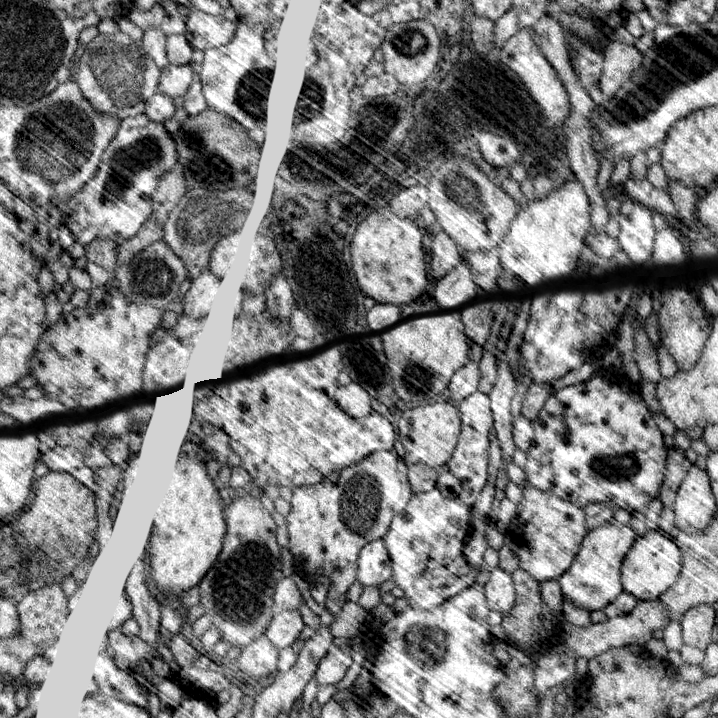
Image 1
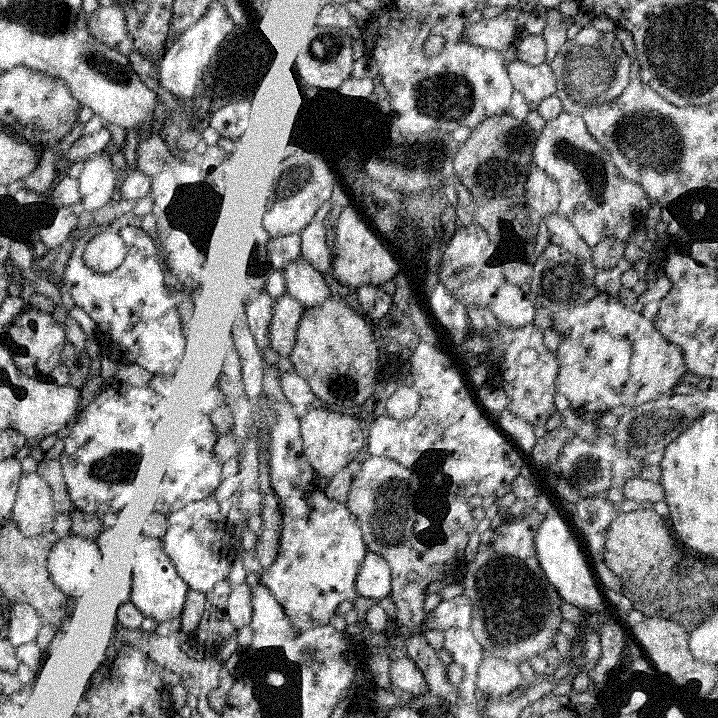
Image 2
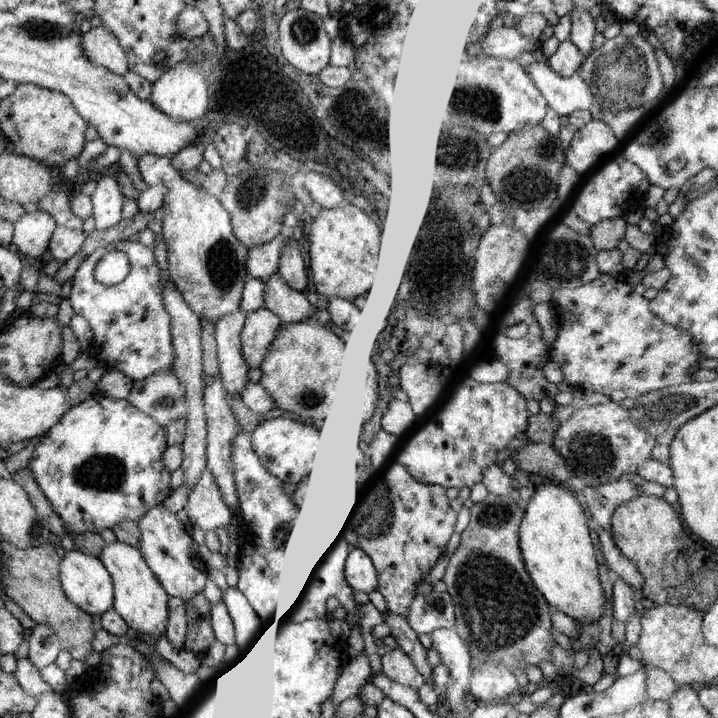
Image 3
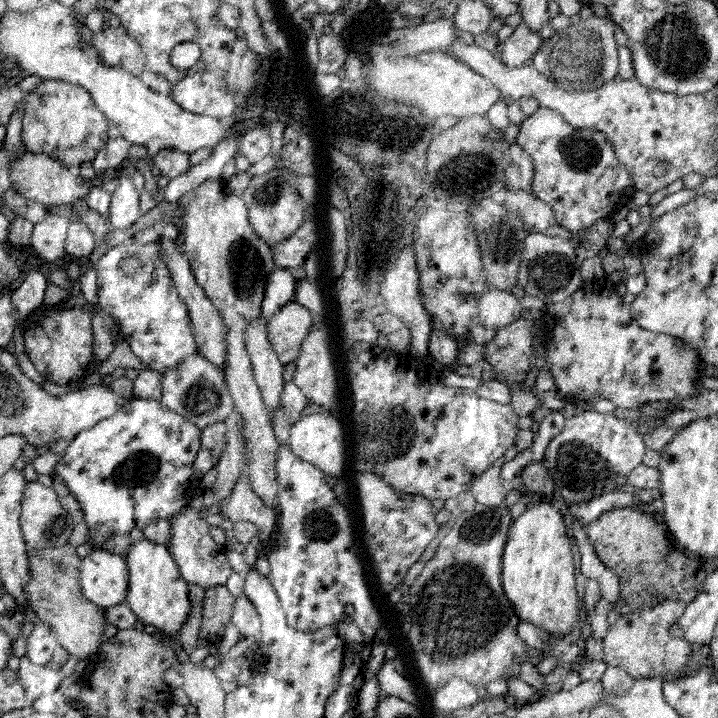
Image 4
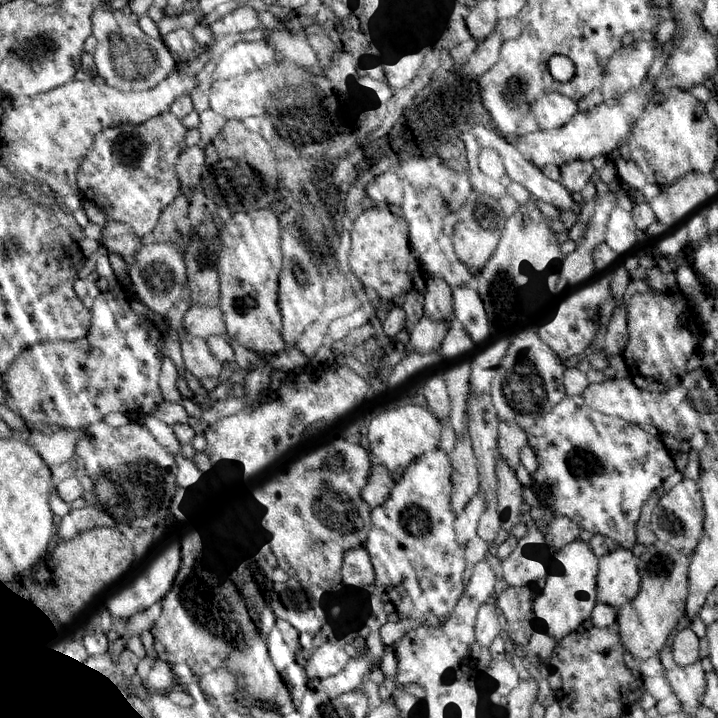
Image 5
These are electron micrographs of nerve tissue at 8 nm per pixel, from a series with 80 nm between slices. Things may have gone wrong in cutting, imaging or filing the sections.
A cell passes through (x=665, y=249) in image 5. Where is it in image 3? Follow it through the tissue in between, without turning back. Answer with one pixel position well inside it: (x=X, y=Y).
(x=32, y=233)

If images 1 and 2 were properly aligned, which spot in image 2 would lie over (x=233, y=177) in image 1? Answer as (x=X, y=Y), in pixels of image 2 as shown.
(x=482, y=179)

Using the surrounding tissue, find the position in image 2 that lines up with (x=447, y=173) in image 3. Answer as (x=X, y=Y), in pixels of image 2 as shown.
(x=417, y=168)

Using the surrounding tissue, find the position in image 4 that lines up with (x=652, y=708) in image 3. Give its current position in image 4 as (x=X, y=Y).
(x=616, y=709)

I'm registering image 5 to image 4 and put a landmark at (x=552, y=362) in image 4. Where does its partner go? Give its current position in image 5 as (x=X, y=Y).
(x=162, y=372)

